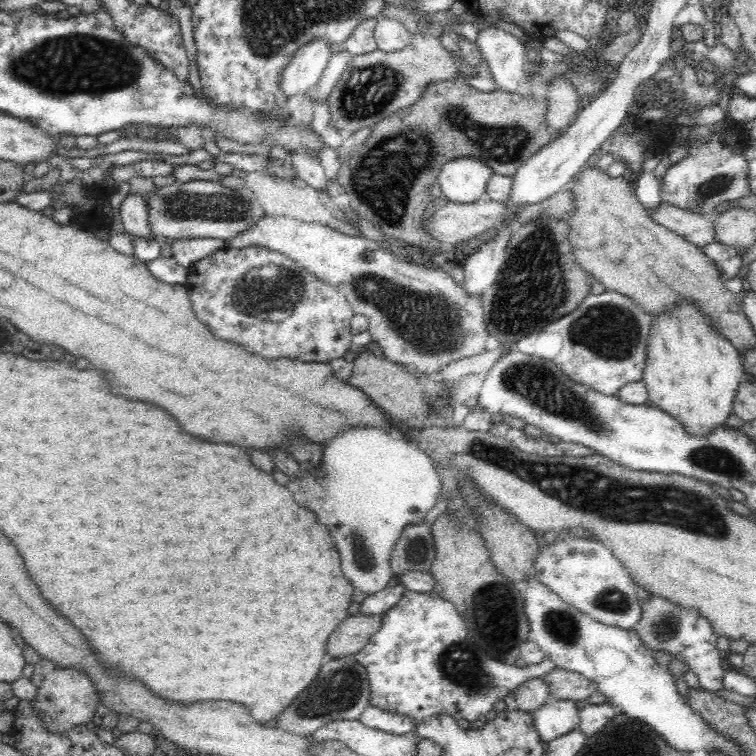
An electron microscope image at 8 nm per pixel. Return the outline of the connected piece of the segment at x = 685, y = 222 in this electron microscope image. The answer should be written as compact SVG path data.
M660 201L655 207L644 208L647 215L668 230L683 236L696 246L704 246L714 240L711 217L688 212Z

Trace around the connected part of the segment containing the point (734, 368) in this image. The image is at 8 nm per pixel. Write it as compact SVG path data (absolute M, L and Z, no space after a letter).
M682 302L674 310L654 316L650 330L646 367L643 373L643 384L647 396L654 406L676 419L682 425L684 433L692 437L708 437L720 428L726 428L728 418L733 414L733 403L740 384L744 382L742 360L735 348L716 334L709 326L709 320L701 316L691 302Z

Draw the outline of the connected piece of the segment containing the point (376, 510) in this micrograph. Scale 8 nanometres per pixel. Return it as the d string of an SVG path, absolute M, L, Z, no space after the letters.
M358 430L336 436L332 444L326 446L324 464L320 468L300 474L292 480L300 486L304 504L318 515L318 519L328 527L330 535L340 551L343 573L364 596L382 592L395 582L391 569L391 552L394 543L401 537L402 531L409 526L422 525L422 516L434 506L440 492L440 478L432 468L431 458L422 449L406 444L400 438L392 438L382 430Z

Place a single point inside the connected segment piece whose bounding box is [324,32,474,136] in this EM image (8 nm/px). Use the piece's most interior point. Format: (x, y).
(374, 85)

